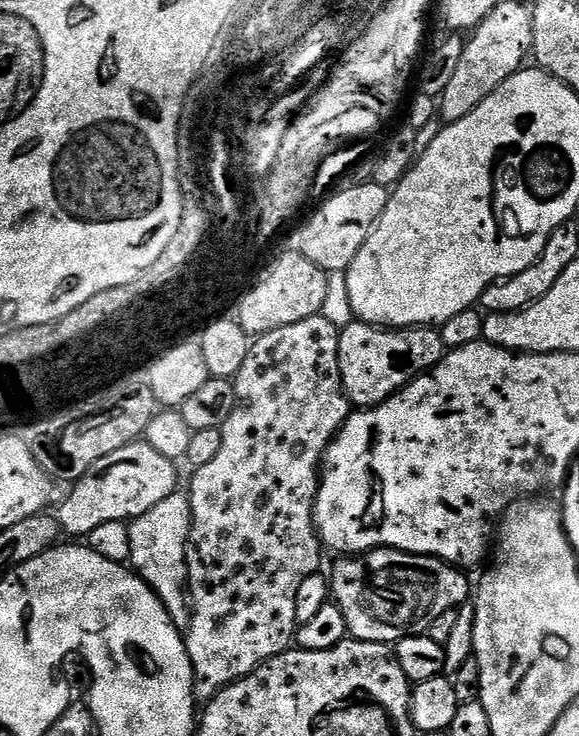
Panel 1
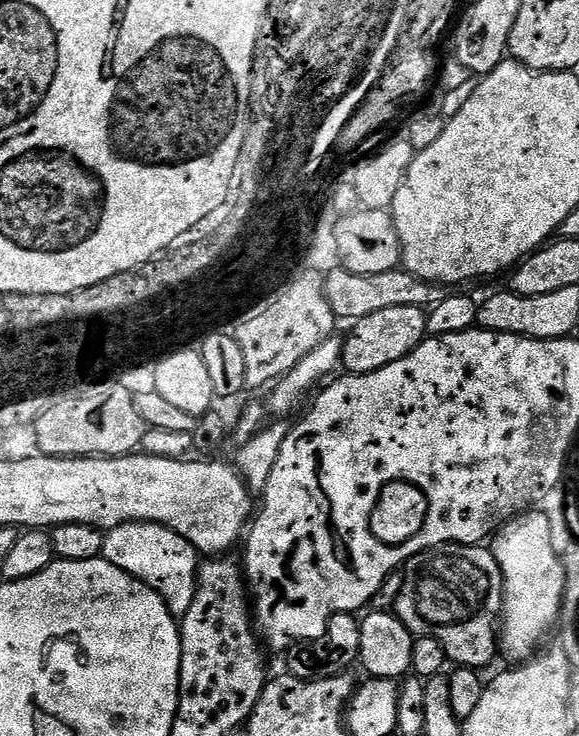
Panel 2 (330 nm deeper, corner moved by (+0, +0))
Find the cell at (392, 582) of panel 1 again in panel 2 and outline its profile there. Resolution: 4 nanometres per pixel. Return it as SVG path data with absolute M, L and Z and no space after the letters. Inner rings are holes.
M441 544L438 548L427 548L425 552L420 552L417 556L411 556L408 563L402 569L402 575L404 578L402 594L398 594L394 612L413 634L417 637L429 636L430 638L437 639L445 648L447 659L456 666L484 670L484 667L495 658L496 652L498 656L498 617L504 611L504 579L502 578L502 570L494 558L491 547L474 544Z

